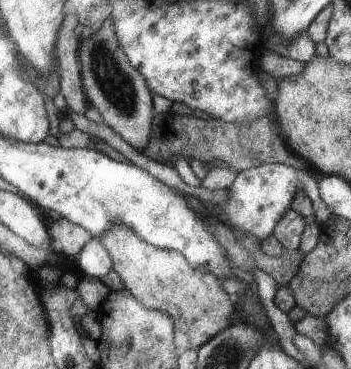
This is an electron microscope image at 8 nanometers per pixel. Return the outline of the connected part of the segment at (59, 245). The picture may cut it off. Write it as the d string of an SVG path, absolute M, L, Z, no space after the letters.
M64 217L53 221L48 229L53 239L52 248L67 259L79 255L87 242L93 239L92 233L87 228L71 223Z

